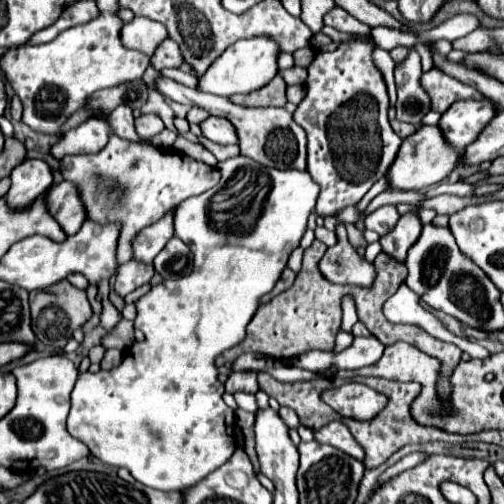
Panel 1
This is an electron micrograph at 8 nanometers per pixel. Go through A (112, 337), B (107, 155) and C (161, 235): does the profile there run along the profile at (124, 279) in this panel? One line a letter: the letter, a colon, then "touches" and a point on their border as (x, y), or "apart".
A: apart
B: touches (126, 261)
C: touches (142, 261)

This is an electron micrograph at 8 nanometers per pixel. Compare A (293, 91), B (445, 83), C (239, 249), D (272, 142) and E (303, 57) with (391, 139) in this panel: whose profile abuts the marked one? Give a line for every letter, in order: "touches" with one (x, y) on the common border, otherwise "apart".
A: touches (304, 95)
B: apart
C: touches (319, 188)
D: touches (306, 138)
E: touches (313, 59)

